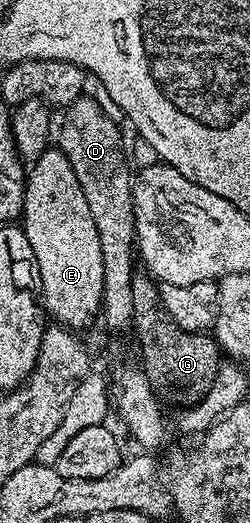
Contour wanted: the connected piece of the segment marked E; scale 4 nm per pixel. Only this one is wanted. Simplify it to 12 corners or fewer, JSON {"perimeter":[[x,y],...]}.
{"perimeter":[[58,147],[30,165],[23,233],[46,315],[103,306],[101,238]]}

